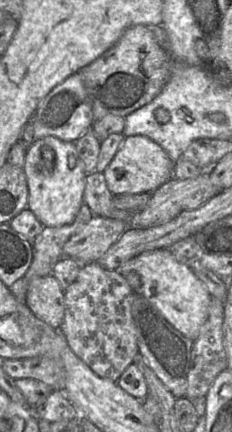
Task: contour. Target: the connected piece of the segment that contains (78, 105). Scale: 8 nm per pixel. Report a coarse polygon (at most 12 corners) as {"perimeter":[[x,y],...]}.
{"perimeter":[[79,73],[33,114],[34,140],[76,142],[94,122]]}

